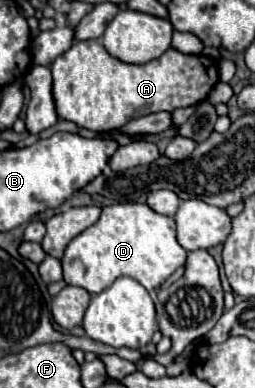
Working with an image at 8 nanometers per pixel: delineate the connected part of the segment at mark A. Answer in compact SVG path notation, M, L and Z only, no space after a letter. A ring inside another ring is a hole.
M91 39L91 41L77 41L69 51L59 55L53 65L53 97L55 97L55 107L61 119L73 121L79 127L85 127L89 131L111 131L123 127L127 121L159 113L159 111L175 111L177 107L195 107L197 103L205 101L209 91L217 85L219 81L219 69L217 61L207 55L185 55L173 47L169 47L159 59L153 59L143 65L129 65L123 63L115 57L111 57L105 47Z

